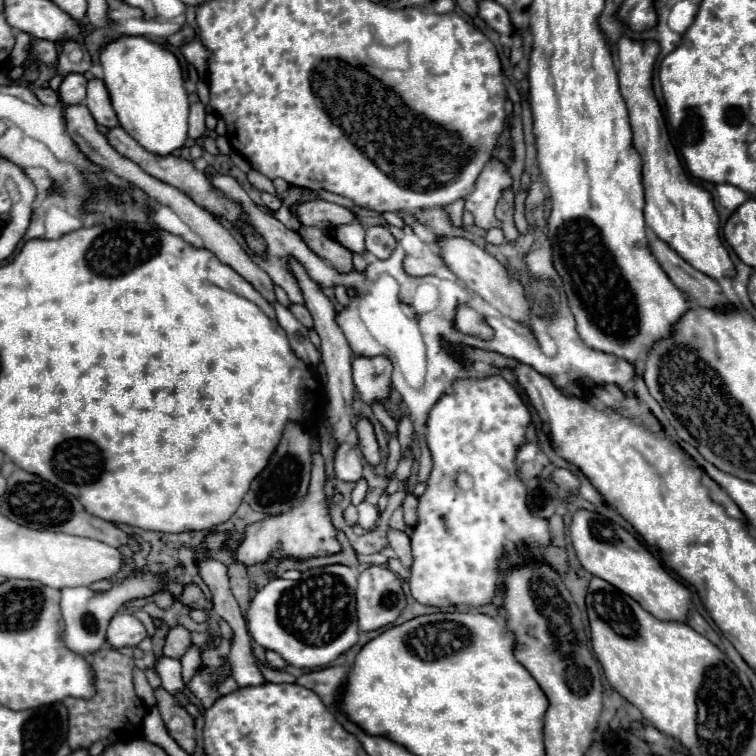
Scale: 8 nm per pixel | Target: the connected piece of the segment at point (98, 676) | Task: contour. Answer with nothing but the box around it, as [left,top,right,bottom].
[64,648,146,750]

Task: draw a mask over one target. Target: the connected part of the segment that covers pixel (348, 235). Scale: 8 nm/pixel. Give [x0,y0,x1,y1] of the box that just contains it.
[336,216,366,254]

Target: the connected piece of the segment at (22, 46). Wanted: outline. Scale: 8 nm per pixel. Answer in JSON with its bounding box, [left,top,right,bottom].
[10,32,32,66]

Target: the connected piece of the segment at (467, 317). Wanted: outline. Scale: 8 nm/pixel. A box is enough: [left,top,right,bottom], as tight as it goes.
[456,306,492,340]

